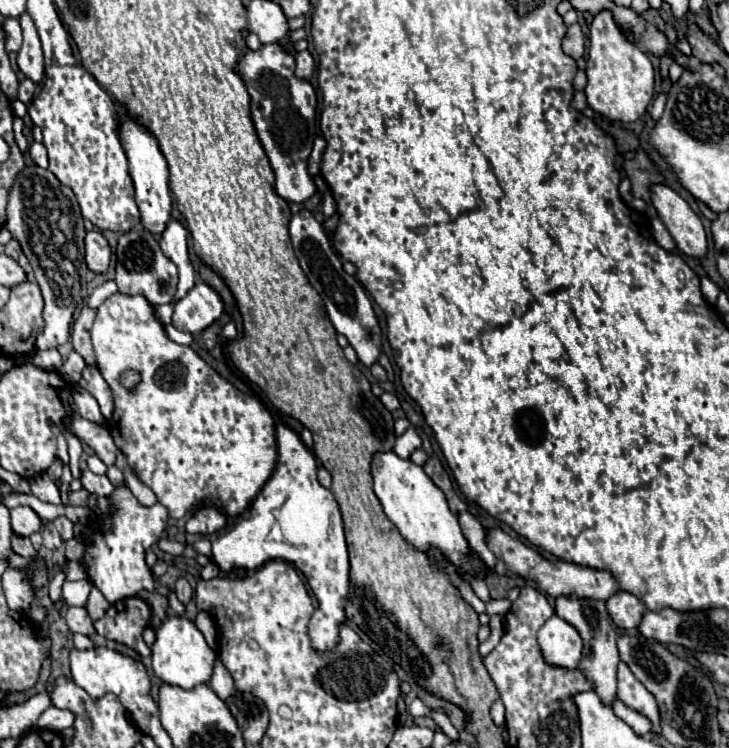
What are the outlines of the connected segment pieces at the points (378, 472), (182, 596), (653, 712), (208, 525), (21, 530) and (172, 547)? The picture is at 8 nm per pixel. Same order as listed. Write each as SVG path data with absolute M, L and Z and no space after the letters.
M393 451L375 453L371 463L371 473L375 479L375 495L379 497L385 515L395 523L399 533L415 545L419 551L437 547L445 559L455 563L465 571L483 569L477 555L469 555L469 543L465 541L457 515L449 511L443 491L427 477L423 467L415 465L411 459L401 459Z
M179 579L177 585L175 585L175 593L177 593L177 599L187 605L191 599L193 599L193 591L191 591L191 585L187 583L187 579Z
M621 661L617 667L617 697L631 709L647 715L653 723L653 731L657 729L657 705L653 705L653 697L649 697L649 691L629 673L629 667Z
M205 507L187 521L187 533L211 535L211 533L223 529L225 523L227 523L227 517L221 511L213 509L213 507Z
M19 505L11 509L11 527L17 535L33 535L41 529L41 517L27 505Z
M160 539L158 546L164 552L167 552L173 556L181 556L184 552L185 545L177 541L171 541L169 539Z

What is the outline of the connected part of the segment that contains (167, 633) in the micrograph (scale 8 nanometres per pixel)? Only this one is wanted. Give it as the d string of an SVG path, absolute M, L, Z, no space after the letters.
M171 617L155 631L155 635L157 635L157 641L151 647L153 671L163 683L177 685L181 689L193 689L197 685L209 685L217 657L215 657L215 651L207 645L201 631L193 625L193 621L183 619L183 617Z

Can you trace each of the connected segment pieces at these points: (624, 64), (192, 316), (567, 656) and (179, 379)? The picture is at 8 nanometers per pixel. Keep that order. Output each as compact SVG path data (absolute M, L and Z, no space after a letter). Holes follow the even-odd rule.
M597 13L589 33L587 55L587 103L593 111L611 121L637 121L653 99L653 65L649 57L635 47L615 25L611 13Z
M197 281L197 285L175 303L173 325L191 335L201 333L223 313L223 301L215 289L207 283Z
M553 615L541 629L537 637L545 661L561 667L577 667L581 661L583 641L573 625L565 619Z
M117 291L105 299L97 309L91 339L97 355L97 369L115 397L115 411L107 427L133 473L157 495L157 501L173 519L181 519L189 509L209 499L219 499L229 517L241 515L261 491L261 485L269 479L277 461L275 423L269 411L255 397L241 393L233 383L221 377L191 347L173 343L163 323L157 319L153 305L143 295ZM125 369L141 373L141 383L135 387L135 393L119 385L119 375Z

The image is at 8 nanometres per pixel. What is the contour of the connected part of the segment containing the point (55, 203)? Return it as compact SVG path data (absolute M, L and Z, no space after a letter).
M37 165L25 167L17 175L17 181L9 191L5 227L23 247L45 299L45 327L37 337L37 349L57 349L59 345L67 343L71 335L71 321L75 311L71 293L85 293L85 227L77 199L73 191L69 187L63 187L51 171Z

